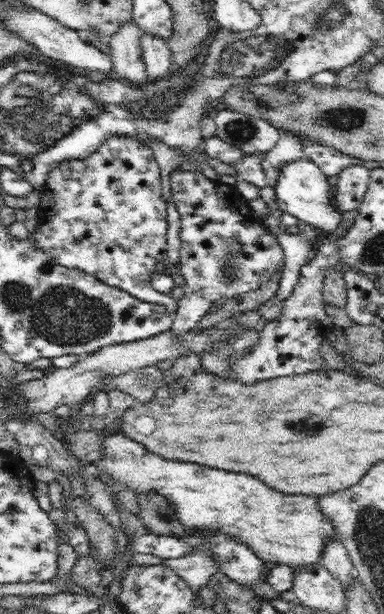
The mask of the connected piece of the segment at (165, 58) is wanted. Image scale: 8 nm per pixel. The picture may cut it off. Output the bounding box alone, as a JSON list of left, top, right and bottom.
[140,32,172,83]

